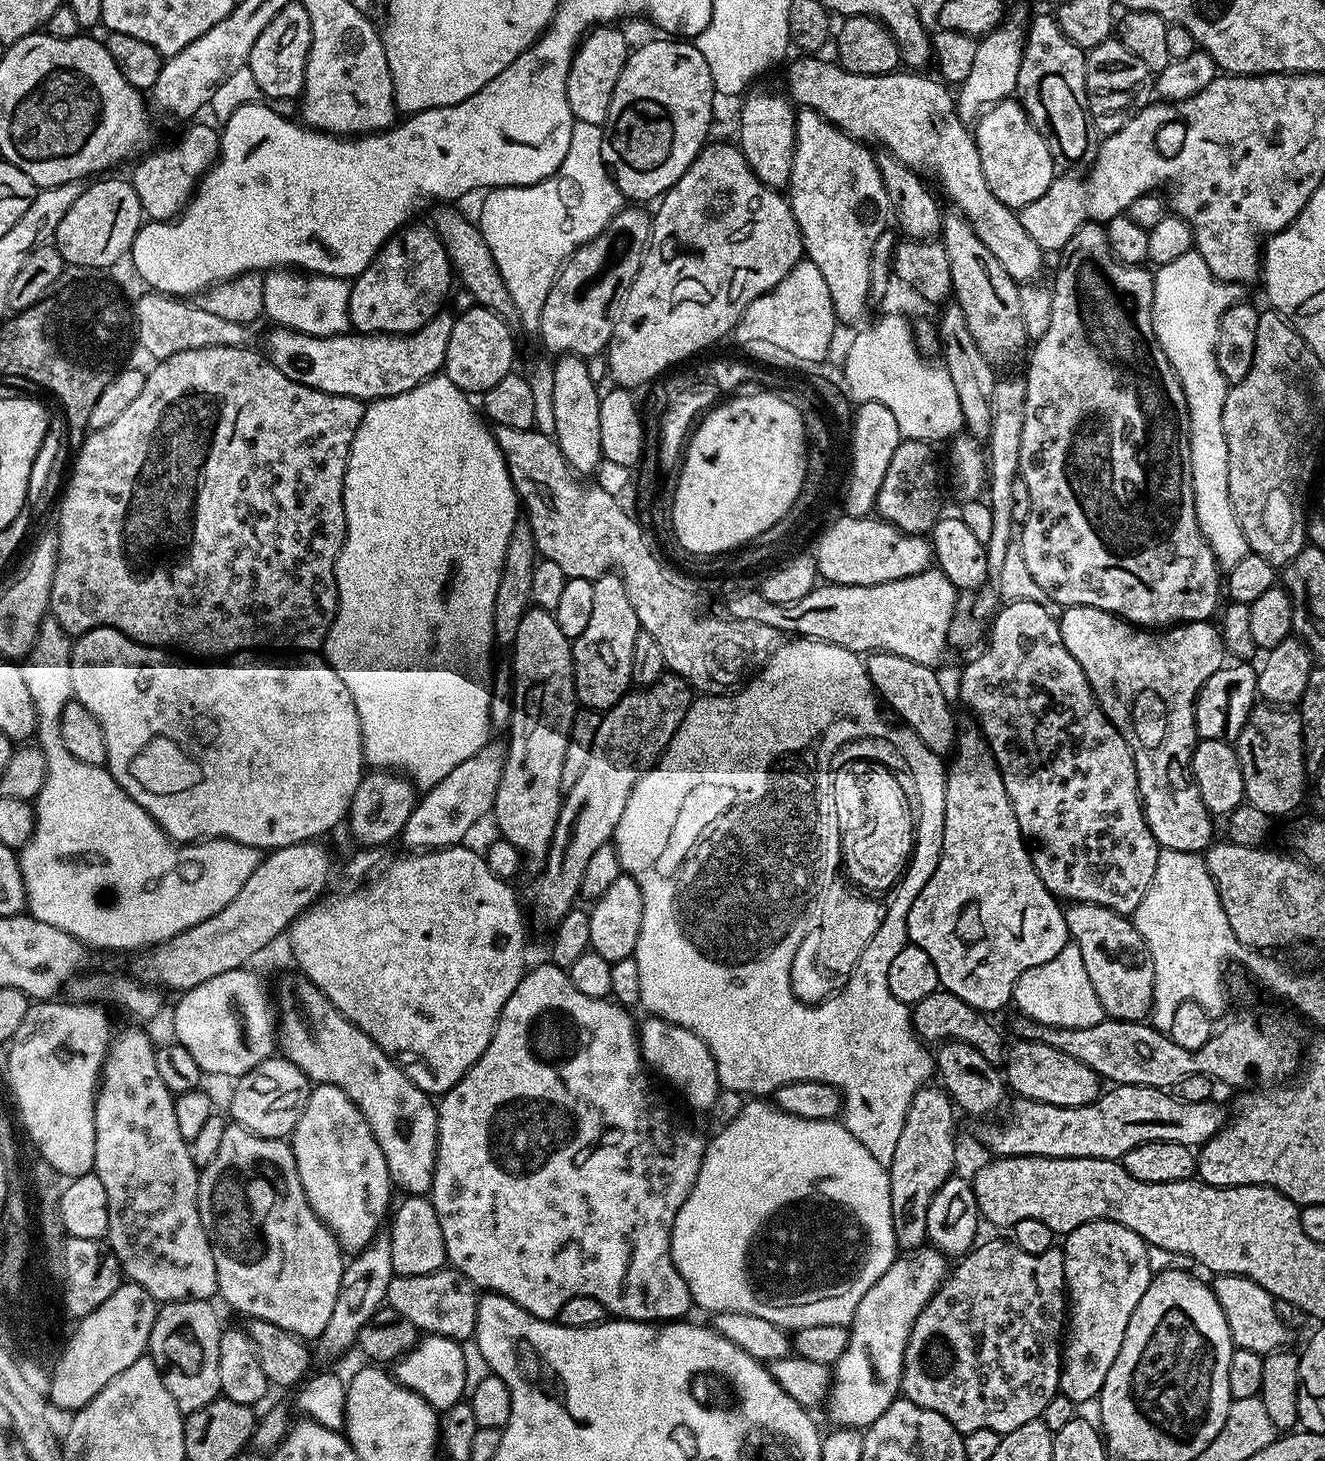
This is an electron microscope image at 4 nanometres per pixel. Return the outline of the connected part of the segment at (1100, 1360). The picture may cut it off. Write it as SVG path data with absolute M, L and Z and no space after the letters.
M1095 1220L1083 1223L1065 1235L1062 1251L1064 1253L1064 1278L1068 1293L1068 1339L1062 1352L1060 1372L1060 1391L1075 1404L1092 1401L1099 1395L1105 1384L1106 1374L1118 1356L1126 1326L1131 1314L1141 1301L1153 1273L1149 1266L1148 1245L1143 1238L1129 1227L1114 1223L1113 1220Z

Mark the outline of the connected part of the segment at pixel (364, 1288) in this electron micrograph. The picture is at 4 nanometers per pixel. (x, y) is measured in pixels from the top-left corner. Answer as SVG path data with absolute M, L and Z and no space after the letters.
M381 1230L361 1252L355 1253L344 1265L342 1282L338 1286L338 1298L334 1302L334 1311L330 1313L330 1322L326 1322L326 1330L322 1330L322 1334L317 1336L314 1341L314 1356L317 1361L321 1360L324 1363L321 1365L331 1365L328 1364L331 1360L338 1359L348 1347L356 1344L362 1326L366 1326L366 1322L370 1322L370 1318L374 1318L374 1314L379 1308L385 1307L393 1275L390 1262L390 1235L387 1231Z

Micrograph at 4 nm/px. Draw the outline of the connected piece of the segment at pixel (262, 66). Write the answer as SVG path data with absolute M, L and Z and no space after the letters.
M290 2L274 14L270 26L262 30L258 42L254 42L254 50L250 50L250 58L246 67L254 74L254 82L261 93L272 102L292 102L303 93L304 79L308 55L312 49L312 31L310 30L310 14L306 14L306 6L302 2Z

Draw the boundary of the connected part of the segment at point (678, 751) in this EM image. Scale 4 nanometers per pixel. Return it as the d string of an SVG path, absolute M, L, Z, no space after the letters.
M789 640L792 640L789 644L788 641L781 643L767 664L735 694L708 694L693 699L684 721L668 742L667 752L644 773L644 777L632 788L630 798L626 798L626 810L622 810L622 818L618 818L614 843L621 869L632 876L634 882L638 882L638 890L642 890L642 930L638 934L638 946L634 953L634 959L638 962L638 982L642 982L640 1004L648 1007L649 1013L698 1034L698 1038L706 1042L716 1063L718 1082L725 1093L745 1092L745 1097L748 1098L764 1098L775 1094L782 1086L799 1080L833 1084L840 1090L844 1127L850 1130L850 1134L854 1134L854 1138L858 1138L858 1142L862 1142L862 1146L866 1146L866 1150L870 1150L870 1154L878 1158L880 1164L887 1166L894 1158L898 1134L902 1134L906 1110L910 1110L914 1094L934 1076L934 1072L924 1072L924 1062L934 1062L933 1057L914 1056L925 1045L913 1031L909 1005L898 1002L898 998L890 994L890 986L886 982L886 974L890 974L890 962L894 962L896 955L910 943L906 894L891 893L892 906L890 904L890 910L878 926L877 933L870 938L869 944L862 950L860 960L851 969L852 977L844 989L841 987L834 991L819 1004L806 1004L792 993L791 963L810 928L807 920L808 904L804 900L796 900L796 888L826 889L830 883L828 860L840 860L840 833L836 822L841 788L838 779L845 771L852 771L852 768L844 765L844 752L848 752L848 744L852 744L847 736L860 732L884 732L889 721L880 717L880 712L876 709L878 697L872 687L872 679L868 676L865 661L857 653L821 640Z

